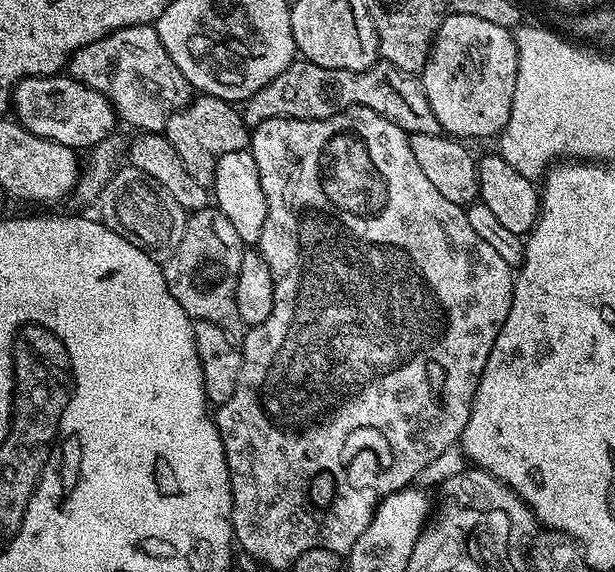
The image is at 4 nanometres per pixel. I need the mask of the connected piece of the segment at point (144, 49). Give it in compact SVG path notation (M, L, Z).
M142 23L136 27L123 27L103 39L93 41L71 54L69 74L81 80L86 87L102 93L115 106L116 116L140 132L162 132L171 116L187 106L193 98L191 83L173 65L173 57L165 53L161 37L154 26Z

